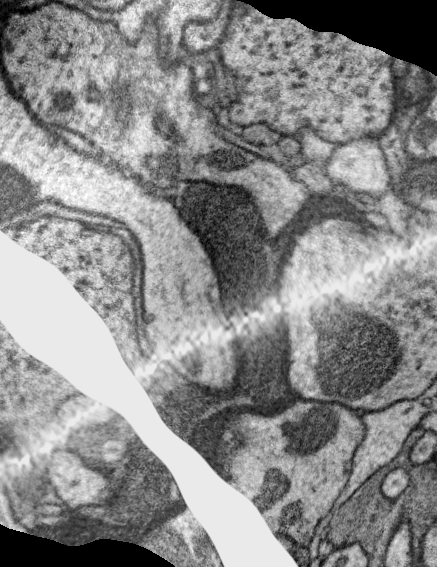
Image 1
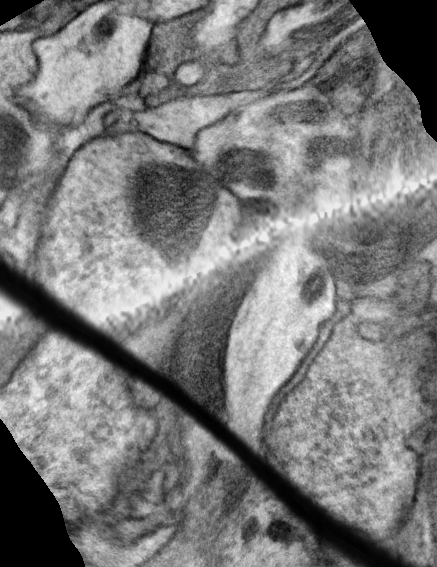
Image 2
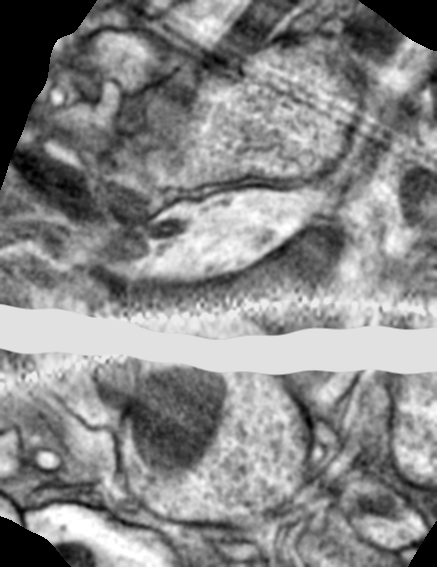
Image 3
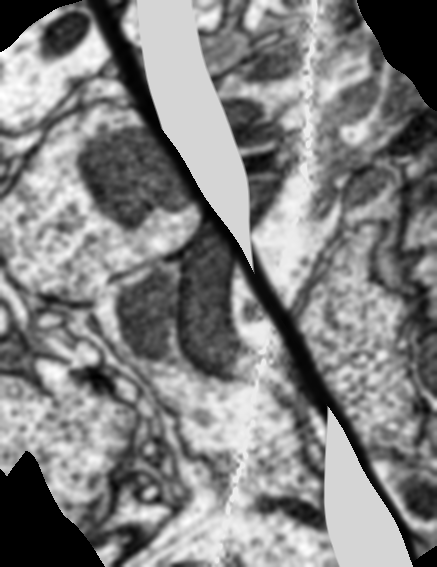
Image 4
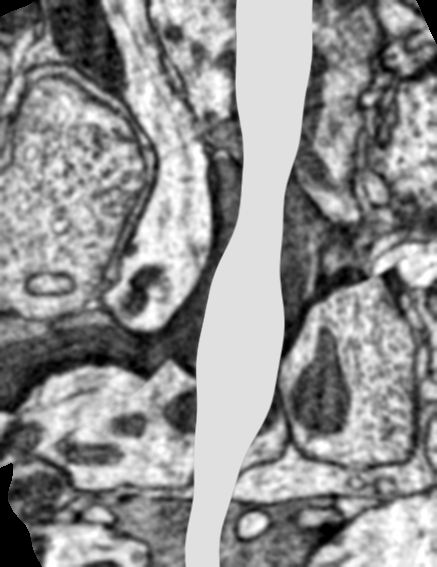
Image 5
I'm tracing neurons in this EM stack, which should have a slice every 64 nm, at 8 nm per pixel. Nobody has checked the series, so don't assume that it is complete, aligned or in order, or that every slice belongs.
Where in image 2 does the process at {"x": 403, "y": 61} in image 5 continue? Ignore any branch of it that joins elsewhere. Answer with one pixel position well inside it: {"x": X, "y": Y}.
{"x": 126, "y": 529}

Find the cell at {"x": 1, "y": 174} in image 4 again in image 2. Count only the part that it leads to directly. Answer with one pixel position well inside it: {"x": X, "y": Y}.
{"x": 5, "y": 218}

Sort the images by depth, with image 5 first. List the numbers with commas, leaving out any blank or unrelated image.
5, 1, 2, 3, 4

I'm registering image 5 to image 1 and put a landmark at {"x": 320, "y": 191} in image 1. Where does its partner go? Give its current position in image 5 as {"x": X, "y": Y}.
{"x": 366, "y": 271}

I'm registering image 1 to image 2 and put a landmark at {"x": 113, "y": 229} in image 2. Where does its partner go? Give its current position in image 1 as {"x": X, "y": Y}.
{"x": 402, "y": 302}

